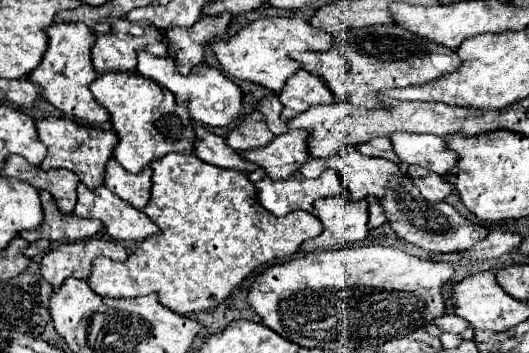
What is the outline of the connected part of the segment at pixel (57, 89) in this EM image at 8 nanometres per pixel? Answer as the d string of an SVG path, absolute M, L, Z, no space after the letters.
M82 22L70 24L52 24L46 28L48 34L48 48L42 56L42 64L28 74L28 78L40 88L40 94L56 106L60 112L78 118L90 126L100 126L110 120L110 114L94 100L90 92L90 84L96 80L96 72L92 68L90 48L94 44L94 32Z

